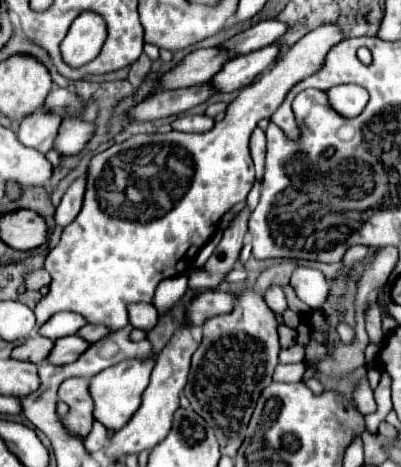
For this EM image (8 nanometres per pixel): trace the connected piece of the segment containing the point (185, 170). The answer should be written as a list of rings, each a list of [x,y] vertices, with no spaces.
[[[319,26],[319,28],[315,28],[313,32],[309,32],[307,36],[303,36],[287,54],[283,54],[283,56],[281,56],[269,70],[265,70],[253,84],[249,84],[249,86],[245,86],[245,88],[241,90],[241,94],[251,94],[251,98],[249,98],[249,96],[237,96],[237,98],[227,106],[225,118],[223,118],[221,122],[217,122],[209,132],[203,132],[203,134],[187,134],[187,132],[169,130],[169,132],[163,132],[163,134],[161,134],[161,132],[135,134],[135,136],[131,136],[131,138],[127,138],[127,140],[123,140],[123,142],[119,142],[119,144],[109,146],[107,150],[103,150],[103,152],[99,152],[99,154],[93,154],[93,158],[91,158],[91,162],[89,162],[89,166],[87,166],[87,170],[85,170],[85,172],[87,172],[87,184],[85,184],[83,208],[81,208],[79,216],[73,220],[73,224],[69,224],[69,226],[63,228],[57,246],[51,248],[49,254],[45,256],[43,268],[51,274],[51,284],[49,284],[47,296],[43,296],[43,298],[39,300],[39,304],[35,306],[37,326],[45,324],[55,312],[65,312],[65,310],[69,310],[69,312],[77,312],[77,314],[81,314],[81,316],[87,316],[87,322],[89,322],[89,324],[101,324],[101,326],[105,326],[105,328],[109,328],[109,330],[123,328],[123,326],[129,324],[129,318],[127,318],[127,304],[129,304],[129,302],[139,302],[139,300],[151,302],[151,300],[153,300],[153,292],[155,292],[155,288],[157,288],[157,284],[159,284],[161,280],[173,278],[173,276],[179,276],[179,274],[187,272],[189,266],[191,266],[191,262],[193,262],[193,258],[197,256],[199,248],[203,248],[203,244],[207,244],[207,240],[211,240],[211,236],[217,232],[223,214],[225,214],[231,206],[235,206],[235,204],[239,204],[239,202],[245,202],[245,198],[247,198],[247,194],[249,194],[249,190],[251,190],[251,184],[253,184],[253,180],[255,180],[255,170],[253,170],[253,160],[251,160],[251,156],[249,156],[249,136],[251,136],[251,132],[255,130],[257,122],[259,122],[261,118],[269,118],[269,116],[275,112],[275,108],[279,108],[279,104],[283,102],[283,96],[285,96],[299,80],[303,80],[303,76],[311,76],[311,72],[317,72],[317,70],[319,70],[319,64],[323,64],[323,56],[325,56],[325,54],[331,50],[331,46],[335,46],[341,38],[343,38],[343,36],[341,36],[341,32],[339,32],[337,26]]]

